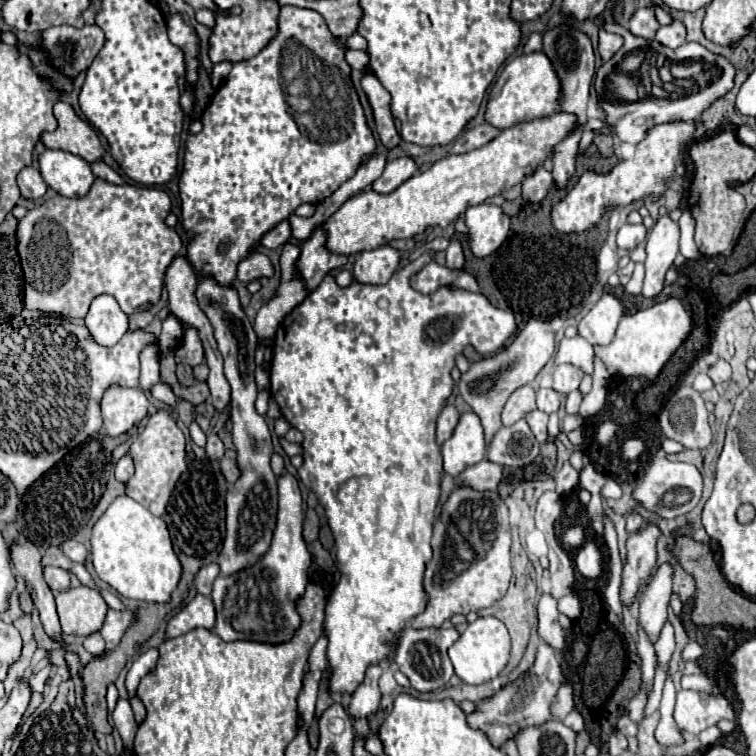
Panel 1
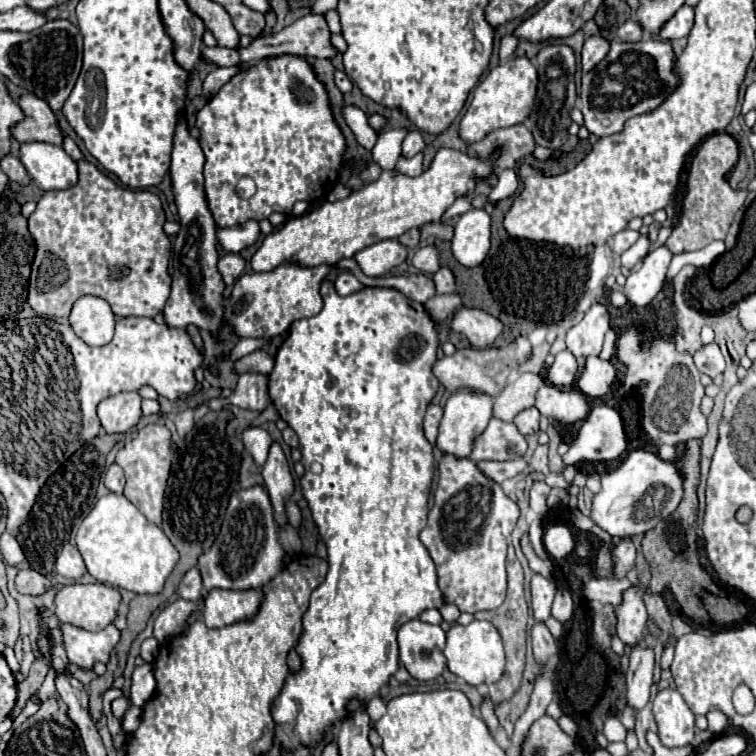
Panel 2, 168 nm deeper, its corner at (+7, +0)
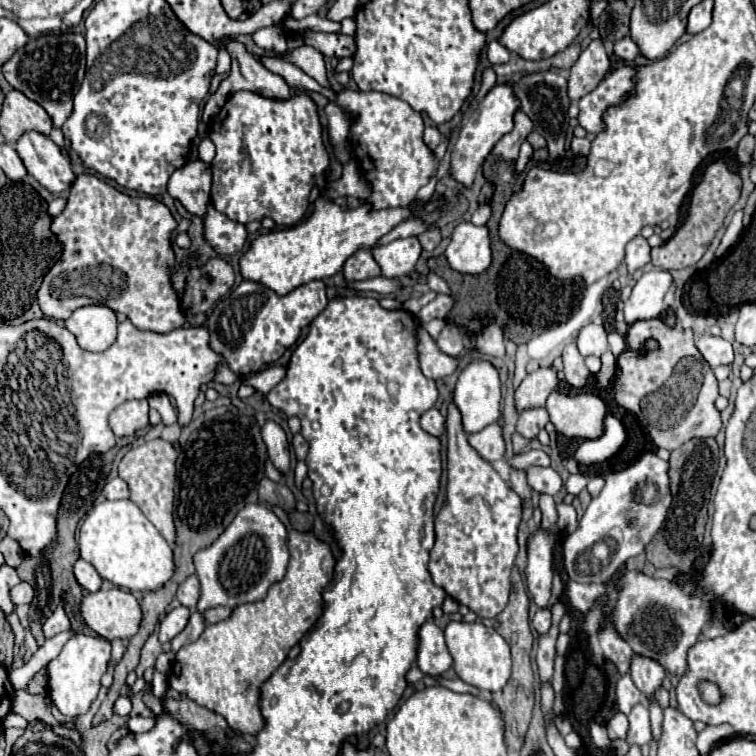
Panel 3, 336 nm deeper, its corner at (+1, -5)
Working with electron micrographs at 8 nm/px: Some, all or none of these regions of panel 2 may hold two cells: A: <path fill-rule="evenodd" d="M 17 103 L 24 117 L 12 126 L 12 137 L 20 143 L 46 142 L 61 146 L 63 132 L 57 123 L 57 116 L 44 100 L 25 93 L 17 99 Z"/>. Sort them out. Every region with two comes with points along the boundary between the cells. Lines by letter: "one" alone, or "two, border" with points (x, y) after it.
A: one

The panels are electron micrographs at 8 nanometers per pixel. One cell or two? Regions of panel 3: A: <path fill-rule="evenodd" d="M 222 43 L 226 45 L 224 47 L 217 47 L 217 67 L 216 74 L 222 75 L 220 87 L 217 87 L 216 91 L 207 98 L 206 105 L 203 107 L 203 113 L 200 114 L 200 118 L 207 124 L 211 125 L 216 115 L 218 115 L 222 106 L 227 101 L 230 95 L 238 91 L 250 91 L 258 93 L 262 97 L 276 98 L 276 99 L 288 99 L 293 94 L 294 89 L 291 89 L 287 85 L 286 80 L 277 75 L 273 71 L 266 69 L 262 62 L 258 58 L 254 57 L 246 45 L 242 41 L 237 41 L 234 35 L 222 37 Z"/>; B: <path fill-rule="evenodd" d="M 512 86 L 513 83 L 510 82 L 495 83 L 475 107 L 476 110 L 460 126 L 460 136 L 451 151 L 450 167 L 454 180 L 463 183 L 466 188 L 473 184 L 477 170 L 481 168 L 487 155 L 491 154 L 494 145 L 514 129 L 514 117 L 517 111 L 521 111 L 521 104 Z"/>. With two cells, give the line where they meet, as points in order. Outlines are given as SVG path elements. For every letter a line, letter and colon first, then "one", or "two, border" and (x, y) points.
A: two, border (224, 48), (229, 54), (230, 67), (223, 77)
B: one

